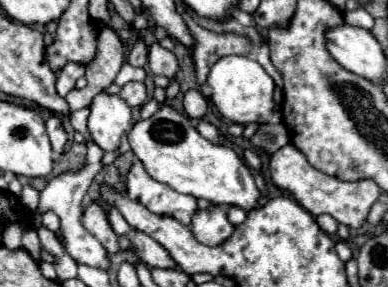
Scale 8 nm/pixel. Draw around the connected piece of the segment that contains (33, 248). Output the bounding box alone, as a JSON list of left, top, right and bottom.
[23,228,41,262]

